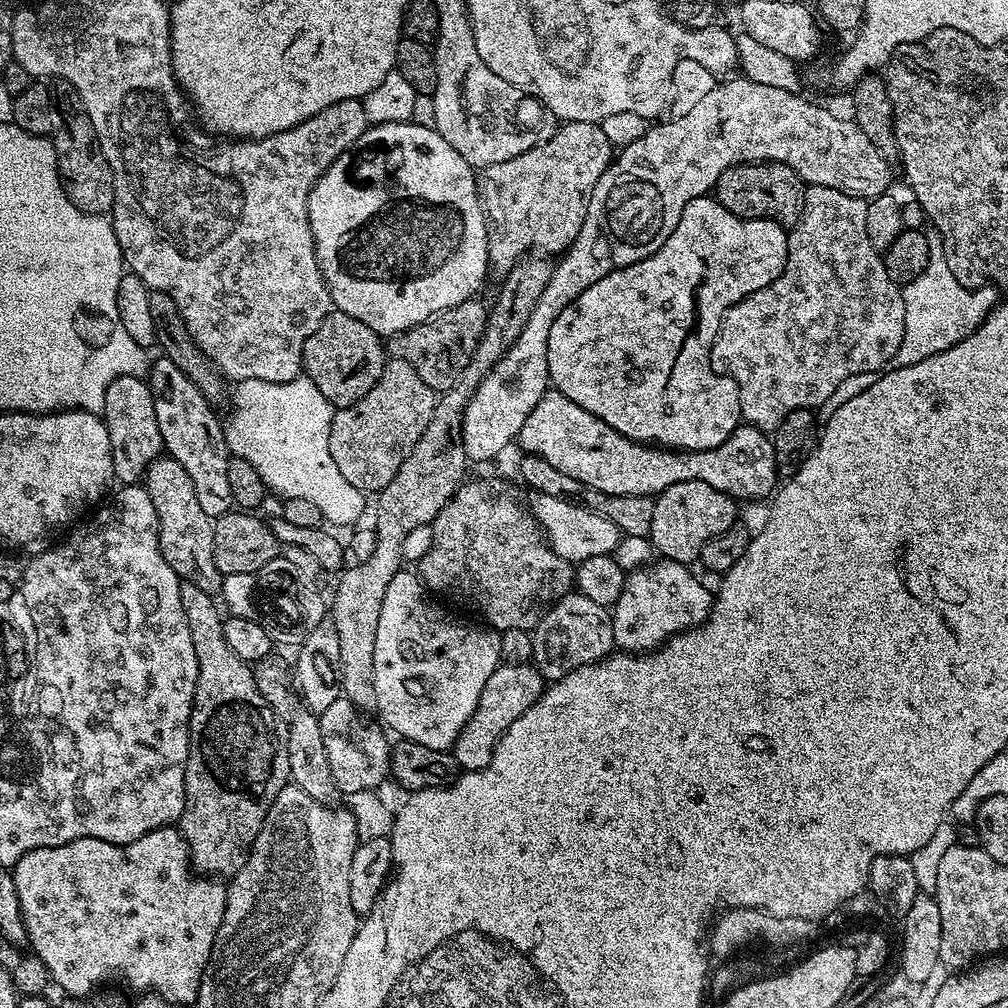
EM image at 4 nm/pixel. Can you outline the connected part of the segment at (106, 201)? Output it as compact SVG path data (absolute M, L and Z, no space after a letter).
M63 82L57 85L54 95L56 104L64 114L64 133L56 144L56 162L60 169L64 193L74 202L74 206L78 206L83 212L111 213L114 202L114 174L110 170L110 162L106 162L100 145L96 143L96 131L80 104L76 87Z

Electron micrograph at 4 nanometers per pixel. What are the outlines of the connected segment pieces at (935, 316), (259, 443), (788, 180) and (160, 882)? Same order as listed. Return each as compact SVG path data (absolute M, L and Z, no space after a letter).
M933 258L928 261L926 270L914 278L914 282L903 285L904 305L906 306L906 326L902 334L902 346L898 346L898 354L894 361L895 367L905 368L914 362L922 362L942 350L950 350L962 338L966 338L979 324L990 314L990 309L997 303L997 289L992 286L985 287L983 290L973 290L963 288L950 274L950 266L942 258Z
M301 374L288 382L264 382L262 380L241 380L236 388L236 413L226 420L224 437L232 456L246 458L264 480L265 489L281 498L304 498L318 506L323 519L329 524L352 526L364 512L365 493L359 492L342 474L330 458L330 422L334 406L314 386L314 382Z
M761 162L758 164L736 164L727 168L718 178L714 199L730 214L743 220L772 220L790 230L800 221L804 209L804 179L785 164Z
M179 827L159 828L129 844L111 844L87 836L72 840L62 846L30 850L11 869L11 873L14 886L18 890L20 912L24 915L24 925L28 930L27 943L32 944L31 951L46 966L51 983L57 984L62 991L68 992L64 994L72 998L88 998L97 991L95 988L103 980L108 980L111 976L124 976L125 982L136 991L136 994L144 994L151 990L155 995L167 1000L172 1006L176 1006L176 1004L190 1006L196 1000L196 995L200 989L200 980L204 977L208 959L212 956L216 931L219 930L224 917L228 890L219 879L209 878L203 874L194 874L194 869L190 863L188 844L184 840L184 835L180 833Z

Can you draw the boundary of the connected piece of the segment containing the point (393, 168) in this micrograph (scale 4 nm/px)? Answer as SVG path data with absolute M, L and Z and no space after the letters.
M386 121L385 124L373 124L359 136L347 151L338 158L319 176L316 184L308 195L308 221L314 240L314 250L318 258L318 266L322 270L322 278L330 290L335 311L350 314L350 318L358 318L358 322L366 322L370 330L374 330L380 337L387 338L421 324L432 316L445 312L447 308L458 306L462 302L473 299L476 292L484 284L484 279L490 276L488 267L488 221L484 214L484 207L480 205L480 195L476 193L476 176L471 164L468 164L438 134L433 128L416 125L405 121Z

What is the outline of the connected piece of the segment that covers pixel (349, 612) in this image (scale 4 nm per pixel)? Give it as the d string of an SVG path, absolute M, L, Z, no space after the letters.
M540 254L522 256L503 277L504 285L496 301L490 304L488 321L478 346L464 367L459 369L452 387L439 393L430 426L426 426L422 438L418 438L414 450L410 450L402 462L398 474L394 474L394 478L390 478L388 485L375 497L374 527L378 543L374 545L374 554L370 554L366 562L353 563L352 568L345 567L339 573L341 576L336 584L336 593L330 596L330 618L334 622L334 630L338 630L338 651L342 654L340 690L361 713L376 712L374 638L378 634L378 614L382 614L386 586L390 586L394 574L401 572L405 563L402 542L406 542L406 534L410 534L410 530L431 524L456 495L456 489L465 479L464 467L469 467L470 461L464 452L462 427L468 399L476 393L476 387L485 374L508 352L509 346L522 332L530 310L534 310L538 298L542 298L542 290L546 290L554 267L553 261L548 260L551 259Z

